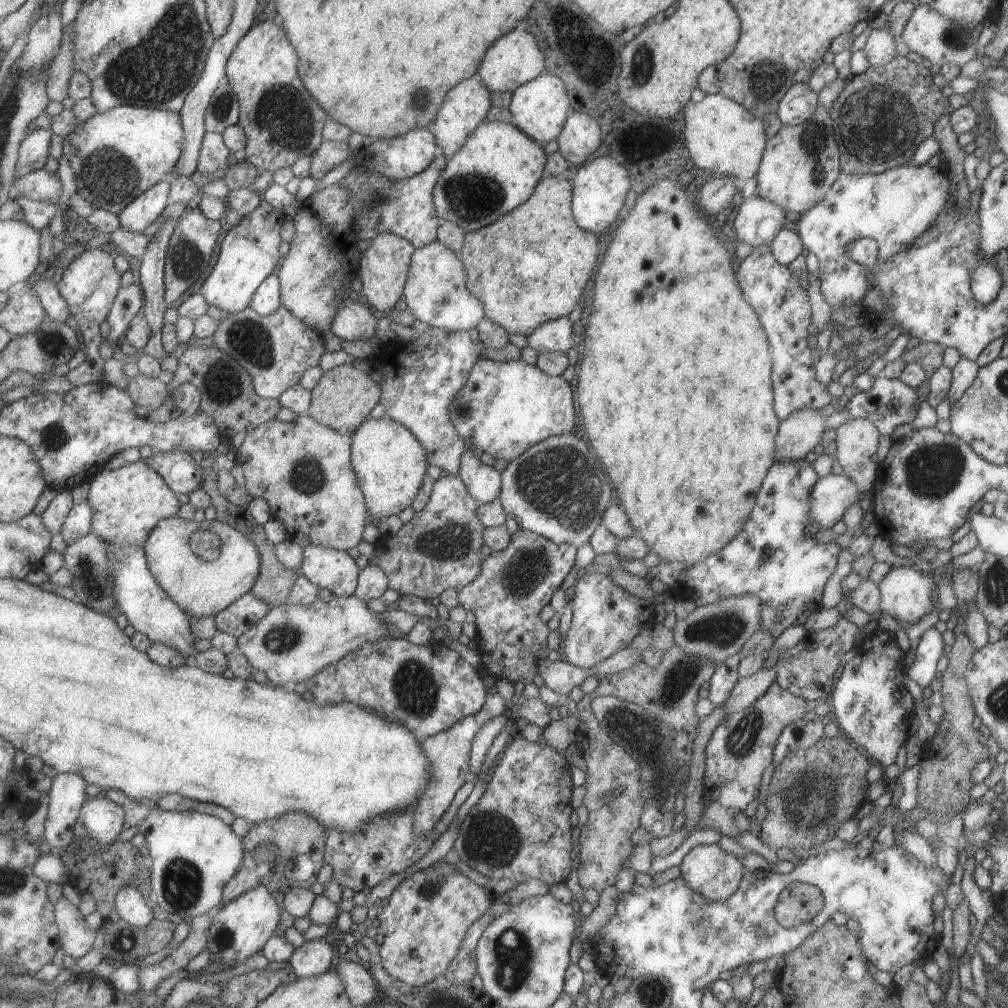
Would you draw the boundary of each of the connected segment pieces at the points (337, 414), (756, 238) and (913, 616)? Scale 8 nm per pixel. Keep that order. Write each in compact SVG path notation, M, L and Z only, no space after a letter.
M344 364L325 371L321 382L312 390L312 396L310 415L321 424L352 438L362 424L371 418L369 414L380 399L374 376L355 364Z
M757 196L745 198L732 224L735 239L752 247L769 245L778 230L783 228L784 215L776 204Z
M892 567L877 584L880 590L880 610L893 617L897 622L916 624L924 614L929 614L936 606L936 582L929 572L915 567Z

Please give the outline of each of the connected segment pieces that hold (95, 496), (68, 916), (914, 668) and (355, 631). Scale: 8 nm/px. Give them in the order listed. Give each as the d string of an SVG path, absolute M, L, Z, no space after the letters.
M141 459L139 462L110 471L101 471L93 478L87 502L95 511L93 532L116 545L143 545L159 521L177 517L181 510L178 494L167 481Z
M65 895L57 901L55 908L61 947L73 959L83 958L93 948L97 932L89 926L75 903Z
M934 626L930 627L921 634L915 648L914 661L909 669L905 668L905 673L919 686L926 687L935 673L941 670L937 661L943 654L946 654L946 648L941 633Z
M355 594L335 596L330 602L318 600L309 606L292 602L279 605L238 641L239 652L264 672L271 683L282 687L287 682L305 683L350 652L386 636L386 623L367 606L366 600Z

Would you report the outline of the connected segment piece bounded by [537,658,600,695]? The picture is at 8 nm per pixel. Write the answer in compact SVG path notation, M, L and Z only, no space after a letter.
M563 658L558 661L543 659L538 663L537 672L537 675L544 682L544 686L559 695L567 695L574 686L580 685L587 676L597 679L600 676L591 673L588 669L573 666Z

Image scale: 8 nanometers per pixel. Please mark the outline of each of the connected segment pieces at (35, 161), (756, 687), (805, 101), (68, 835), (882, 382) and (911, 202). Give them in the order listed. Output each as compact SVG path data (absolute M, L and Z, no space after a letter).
M39 128L31 133L20 146L16 175L24 177L34 170L45 168L53 156L56 140L52 129Z
M774 667L769 670L761 668L749 676L738 677L738 681L731 689L727 700L721 704L725 716L753 704L767 690L775 677Z
M798 82L783 93L775 113L783 125L798 125L813 114L817 105L817 92L807 83Z
M59 773L54 778L52 789L49 792L49 809L45 820L44 837L51 846L60 849L67 847L74 841L73 829L80 818L83 805L89 800L85 794L88 782L77 773Z
M879 374L874 378L873 385L869 390L858 391L843 404L843 408L851 418L868 420L873 427L877 428L879 434L890 436L897 426L905 425L915 418L918 394L914 388L907 386L903 381L888 379Z
M910 163L887 169L874 175L854 175L843 171L837 175L825 196L815 206L808 208L795 223L795 232L802 245L812 252L818 260L817 278L820 291L830 307L850 307L860 303L863 296L871 290L866 268L852 261L846 254L846 244L856 238L874 238L877 245L877 260L885 262L894 254L906 249L918 236L934 224L936 216L944 209L952 195L953 185L942 166L931 167Z

